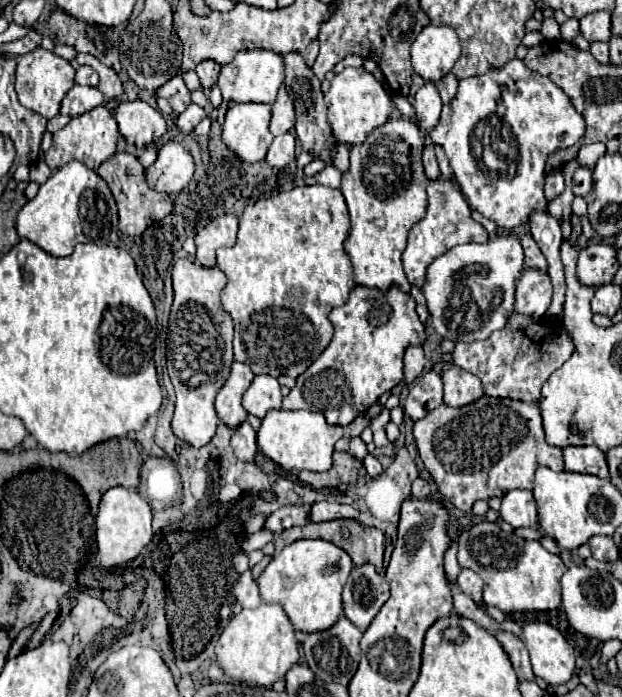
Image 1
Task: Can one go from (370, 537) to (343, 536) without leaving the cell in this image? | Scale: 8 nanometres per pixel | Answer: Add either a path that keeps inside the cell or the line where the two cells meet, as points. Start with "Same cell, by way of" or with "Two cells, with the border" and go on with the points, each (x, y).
Same cell, by way of (356, 538)

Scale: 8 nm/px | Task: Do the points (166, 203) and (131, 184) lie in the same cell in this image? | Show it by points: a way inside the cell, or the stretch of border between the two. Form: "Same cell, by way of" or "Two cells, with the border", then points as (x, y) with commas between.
Same cell, by way of (145, 206)

